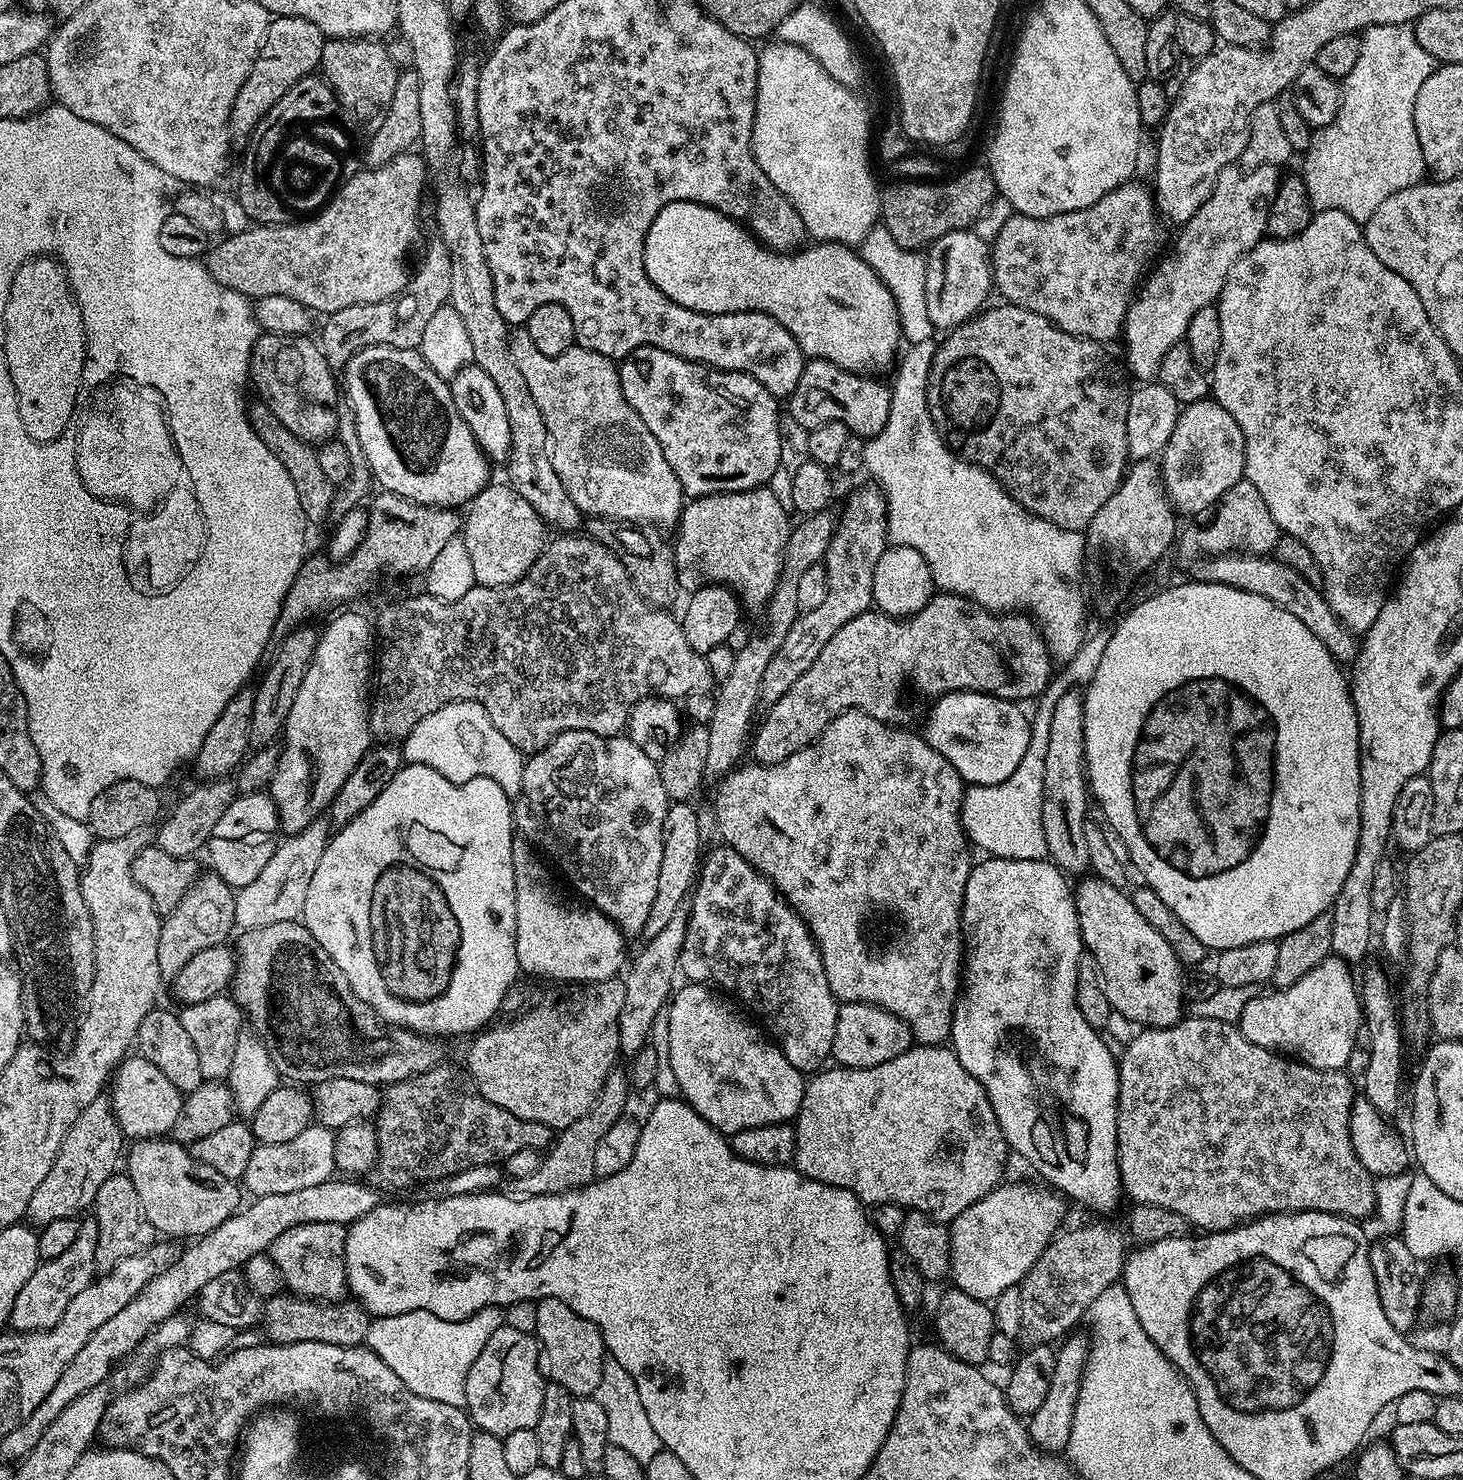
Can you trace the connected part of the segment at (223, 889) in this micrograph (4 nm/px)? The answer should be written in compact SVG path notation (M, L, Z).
M208 870L206 874L197 875L195 882L182 894L182 902L174 906L169 916L163 917L158 934L158 970L161 981L170 982L198 954L207 948L225 943L232 928L237 927L234 914L236 892L215 872Z

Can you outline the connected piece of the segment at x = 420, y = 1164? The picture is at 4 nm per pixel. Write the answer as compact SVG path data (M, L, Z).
M441 1062L436 1067L426 1070L422 1074L412 1076L409 1080L399 1080L393 1084L387 1085L382 1092L382 1107L375 1117L374 1129L376 1131L377 1142L379 1144L379 1159L378 1171L375 1183L377 1185L385 1184L388 1188L412 1188L415 1184L424 1184L435 1182L458 1174L462 1170L466 1170L470 1166L482 1166L483 1164L500 1164L506 1162L510 1158L510 1154L518 1154L518 1150L523 1148L538 1148L541 1150L547 1149L553 1143L554 1132L553 1129L548 1128L542 1122L534 1122L533 1120L523 1120L514 1114L510 1114L510 1110L502 1110L502 1106L498 1106L494 1102L490 1102L490 1098L486 1098L476 1089L476 1084L472 1081L471 1076L463 1067L455 1068L449 1062Z

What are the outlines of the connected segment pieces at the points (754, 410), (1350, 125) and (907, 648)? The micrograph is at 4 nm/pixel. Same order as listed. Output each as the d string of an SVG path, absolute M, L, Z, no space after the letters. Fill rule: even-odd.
M642 346L638 350L634 350L629 356L625 356L623 360L619 361L618 367L622 394L626 394L626 402L630 402L630 406L634 406L638 418L642 418L642 422L646 422L646 430L650 430L650 434L654 434L654 438L658 438L658 446L662 446L662 454L666 454L666 462L670 462L670 470L674 470L674 474L678 474L678 482L689 497L713 496L723 492L745 492L751 488L763 488L770 484L781 453L779 422L782 408L780 409L776 405L779 404L777 397L770 395L755 378L747 376L744 372L722 372L719 368L710 368L707 364L696 364L693 360L687 360L650 346Z
M1375 24L1364 29L1360 36L1358 63L1342 81L1338 114L1324 128L1313 131L1309 148L1302 156L1302 175L1316 212L1342 210L1350 214L1350 218L1363 222L1382 206L1382 202L1386 202L1386 198L1390 198L1390 194L1398 194L1398 190L1406 190L1425 179L1414 106L1422 82L1426 82L1437 67L1437 61L1418 46L1415 31L1408 24Z
M952 592L933 595L928 605L907 619L885 616L879 610L869 610L846 622L822 647L808 670L794 686L767 709L768 717L759 721L750 740L751 759L758 764L777 764L790 754L802 750L819 738L828 723L844 712L859 710L878 718L883 724L912 726L926 712L924 703L935 701L948 692L987 692L1004 700L1035 701L1046 690L1054 676L1054 661L1035 620L1027 614L997 614L981 604Z

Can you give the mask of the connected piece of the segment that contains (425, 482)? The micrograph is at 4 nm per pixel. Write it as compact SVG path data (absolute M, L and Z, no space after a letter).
M374 345L372 348L366 348L354 354L348 364L343 367L342 375L344 375L344 382L342 378L342 392L345 397L348 395L346 397L347 403L351 405L354 418L357 420L358 437L364 451L368 471L374 477L375 483L377 480L381 484L379 487L383 491L393 492L402 498L413 500L419 504L428 504L431 508L450 508L456 510L461 506L467 505L483 488L488 487L490 483L490 477L488 477L490 461L484 455L484 451L478 446L478 442L474 438L470 426L466 426L466 422L462 422L462 418L454 406L454 398L452 397L449 381L442 379L438 374L434 374L434 370L430 370L430 366L426 366L426 362L421 358L417 349L396 349L391 348L389 345Z

